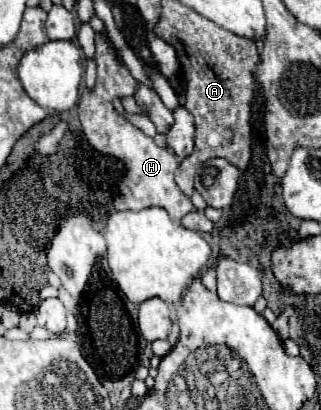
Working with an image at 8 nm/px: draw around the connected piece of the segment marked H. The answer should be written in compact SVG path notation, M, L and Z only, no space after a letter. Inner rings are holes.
M96 35L96 65L98 65L96 87L94 91L86 89L84 95L80 97L78 117L88 143L94 149L102 151L104 155L120 159L128 167L128 175L126 179L122 179L118 187L120 191L114 197L114 207L118 211L140 211L146 207L162 207L174 221L180 221L186 213L196 211L190 197L186 197L174 181L174 171L178 169L180 163L174 151L170 151L168 147L158 147L152 141L152 137L144 135L138 127L134 127L114 111L112 101L116 97L122 99L134 95L138 81L130 75L130 71L122 63L118 63L116 55L112 53L112 47L106 43L102 35Z

